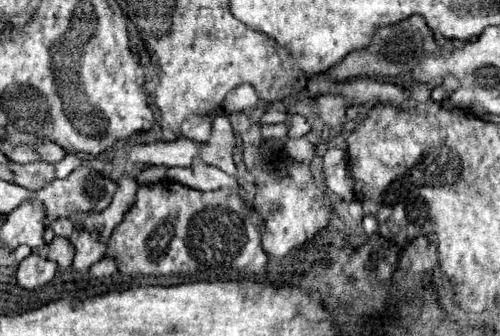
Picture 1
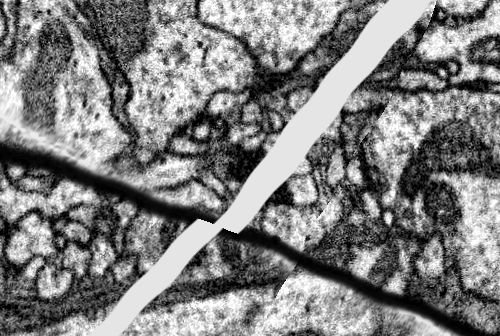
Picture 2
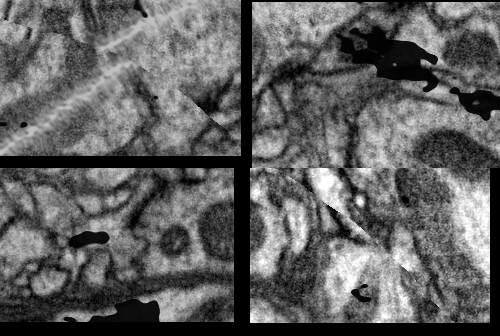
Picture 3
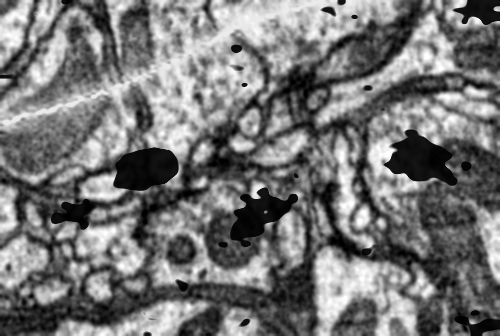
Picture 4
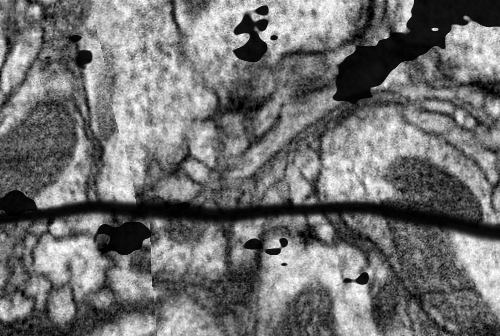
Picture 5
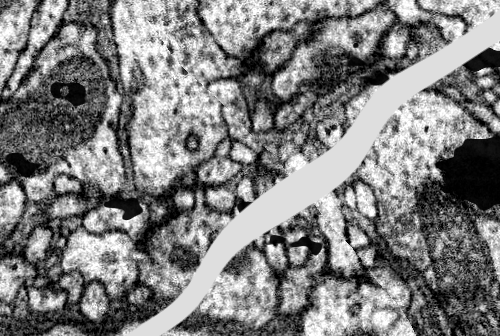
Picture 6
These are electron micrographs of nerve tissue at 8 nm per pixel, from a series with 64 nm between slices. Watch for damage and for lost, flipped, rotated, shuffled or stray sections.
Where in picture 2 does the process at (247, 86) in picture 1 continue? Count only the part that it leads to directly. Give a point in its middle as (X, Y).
(222, 104)

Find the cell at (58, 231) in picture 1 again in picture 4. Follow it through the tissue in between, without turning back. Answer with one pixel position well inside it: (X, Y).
(68, 231)

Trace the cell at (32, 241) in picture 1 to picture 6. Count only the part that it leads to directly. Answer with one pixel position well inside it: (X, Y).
(8, 275)

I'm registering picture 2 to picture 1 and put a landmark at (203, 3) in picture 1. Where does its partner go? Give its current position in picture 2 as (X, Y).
(173, 15)

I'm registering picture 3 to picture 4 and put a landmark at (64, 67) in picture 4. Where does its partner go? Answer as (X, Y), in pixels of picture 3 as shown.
(66, 64)

